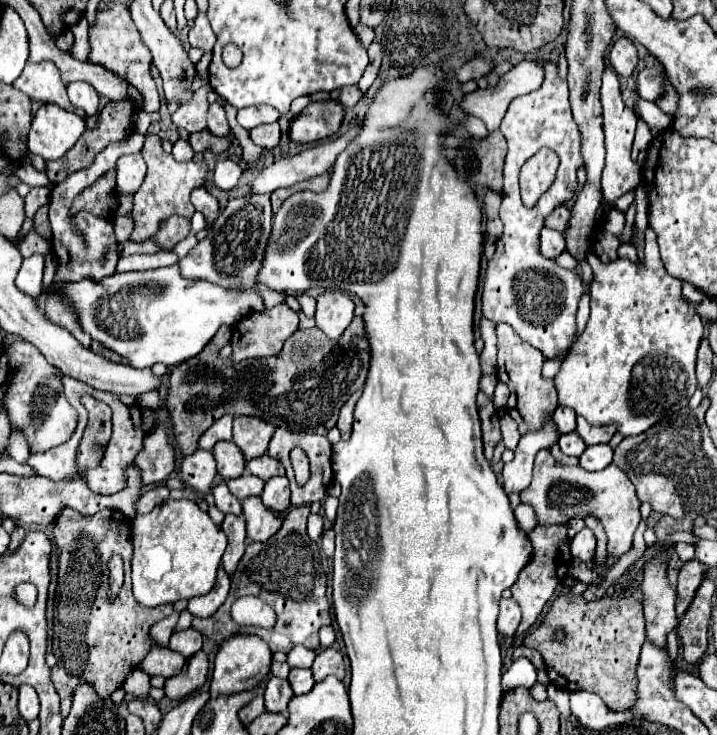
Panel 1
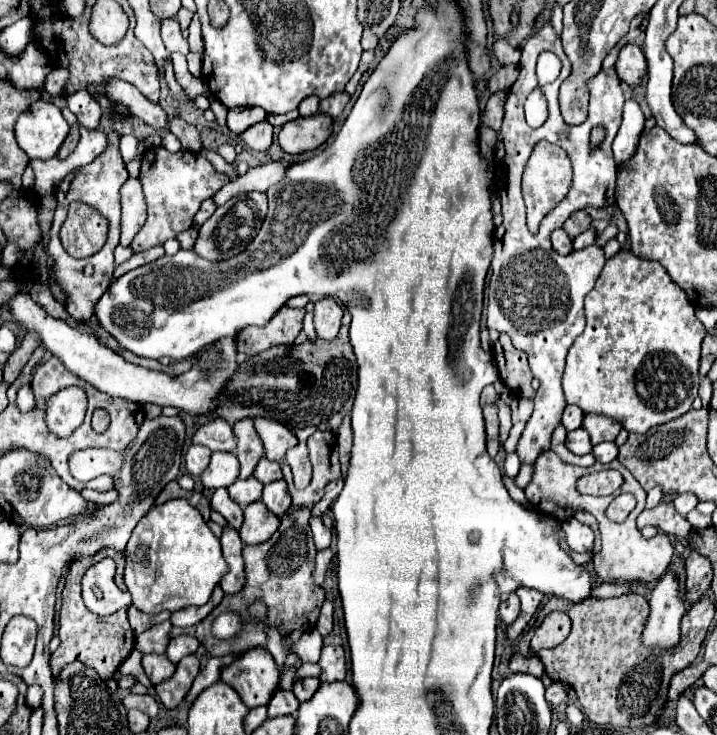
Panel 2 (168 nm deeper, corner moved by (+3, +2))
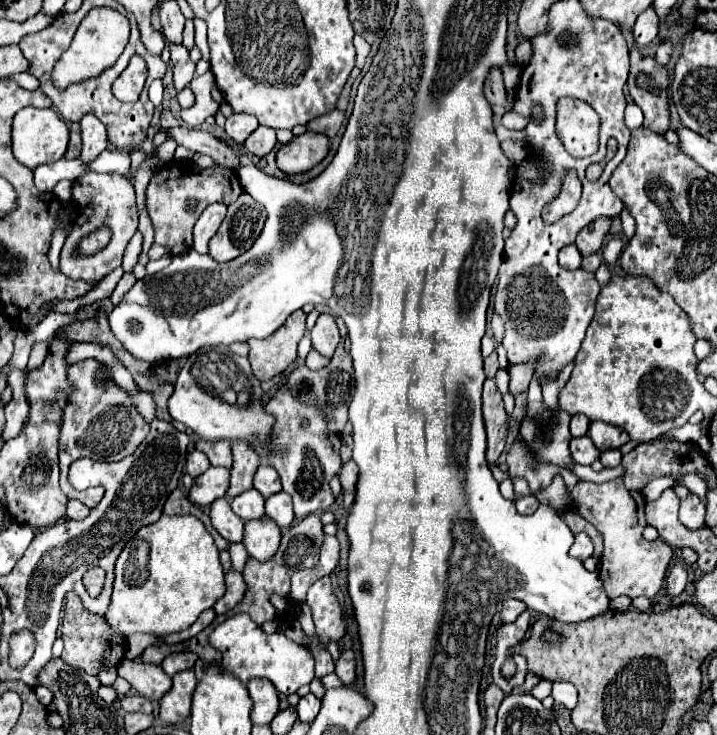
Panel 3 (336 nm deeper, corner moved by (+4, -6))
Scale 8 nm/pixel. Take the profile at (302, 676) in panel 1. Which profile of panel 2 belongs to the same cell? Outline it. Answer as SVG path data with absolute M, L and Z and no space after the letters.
M300 678L300 680L294 682L292 692L296 694L296 698L300 702L304 702L304 700L308 700L308 698L314 696L314 692L318 690L318 684L320 684L318 678Z

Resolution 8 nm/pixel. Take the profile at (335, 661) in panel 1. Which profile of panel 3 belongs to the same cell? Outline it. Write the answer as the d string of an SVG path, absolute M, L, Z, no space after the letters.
M345 650L335 666L335 674L345 682L351 684L357 676L357 660L355 660L355 652L353 650Z

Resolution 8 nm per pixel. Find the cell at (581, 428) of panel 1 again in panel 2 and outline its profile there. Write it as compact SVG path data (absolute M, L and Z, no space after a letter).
M586 414L584 422L582 422L582 428L590 434L590 440L596 446L596 444L600 444L604 440L614 440L618 436L622 424L612 420L612 418L606 418L606 416Z

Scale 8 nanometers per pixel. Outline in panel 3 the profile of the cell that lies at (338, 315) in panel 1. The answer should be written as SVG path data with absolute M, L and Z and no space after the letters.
M321 314L317 324L311 330L311 340L313 340L313 348L319 354L331 358L335 348L337 348L337 344L339 344L339 340L341 340L339 338L339 328L335 324L335 318L329 316L329 314Z

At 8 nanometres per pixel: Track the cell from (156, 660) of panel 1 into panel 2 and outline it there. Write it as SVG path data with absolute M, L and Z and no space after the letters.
M146 654L142 658L142 666L154 684L168 680L176 670L176 664L172 664L166 656L160 656L160 654Z

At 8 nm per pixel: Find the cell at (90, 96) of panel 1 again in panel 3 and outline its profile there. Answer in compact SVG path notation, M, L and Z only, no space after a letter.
M85 116L81 122L81 136L83 136L83 150L81 150L81 160L89 164L95 160L107 146L107 132L101 120L97 116Z

